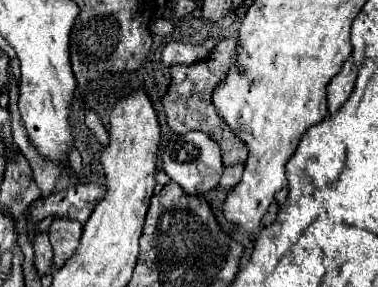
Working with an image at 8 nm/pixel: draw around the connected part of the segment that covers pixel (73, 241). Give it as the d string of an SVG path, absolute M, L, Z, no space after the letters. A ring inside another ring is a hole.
M56 218L52 222L48 234L50 234L52 248L54 248L52 270L58 270L66 264L66 260L78 248L80 236L82 236L82 224L76 220L68 220L68 218Z

